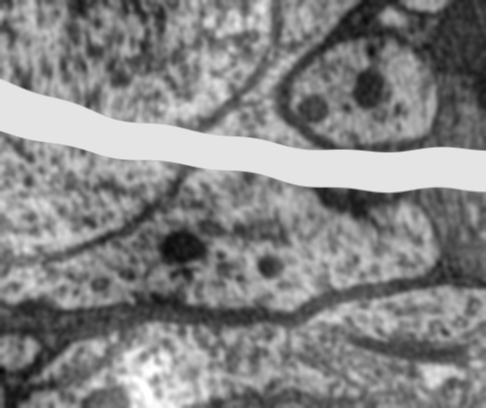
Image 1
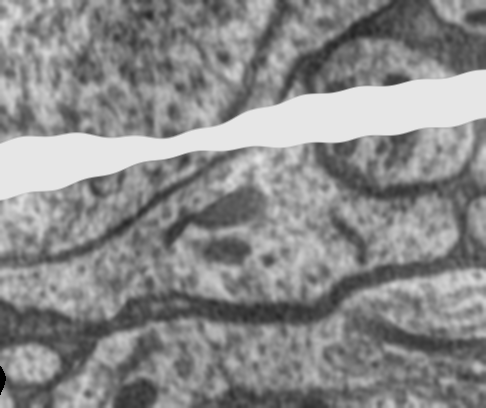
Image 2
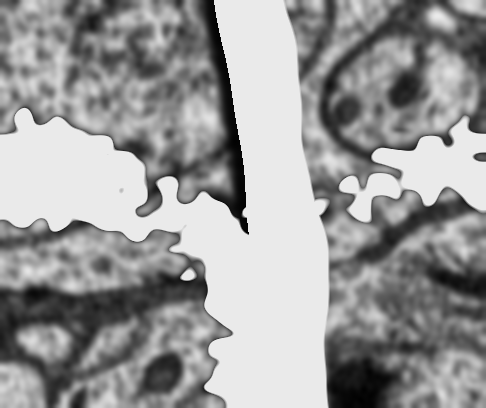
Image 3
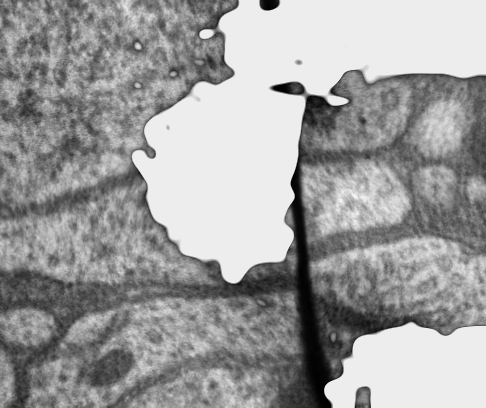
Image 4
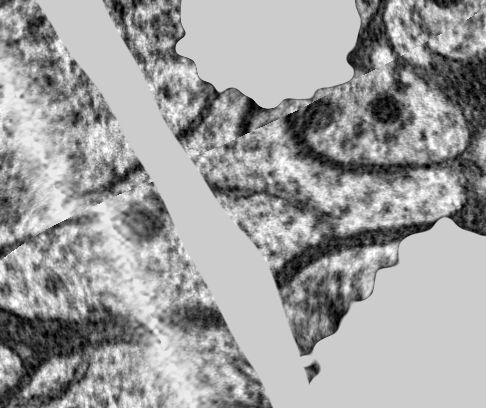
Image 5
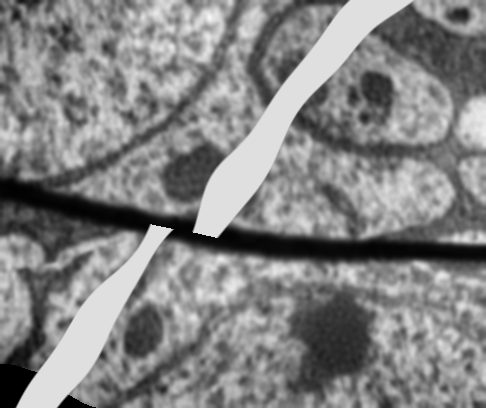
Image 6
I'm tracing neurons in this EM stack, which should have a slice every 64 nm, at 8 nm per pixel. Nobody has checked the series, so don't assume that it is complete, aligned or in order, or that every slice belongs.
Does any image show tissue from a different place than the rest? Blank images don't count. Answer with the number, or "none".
none

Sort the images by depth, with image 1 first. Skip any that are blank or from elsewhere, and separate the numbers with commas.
1, 3, 5, 4, 2, 6

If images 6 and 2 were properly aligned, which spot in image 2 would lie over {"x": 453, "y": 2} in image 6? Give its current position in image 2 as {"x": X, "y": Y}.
{"x": 473, "y": 5}

